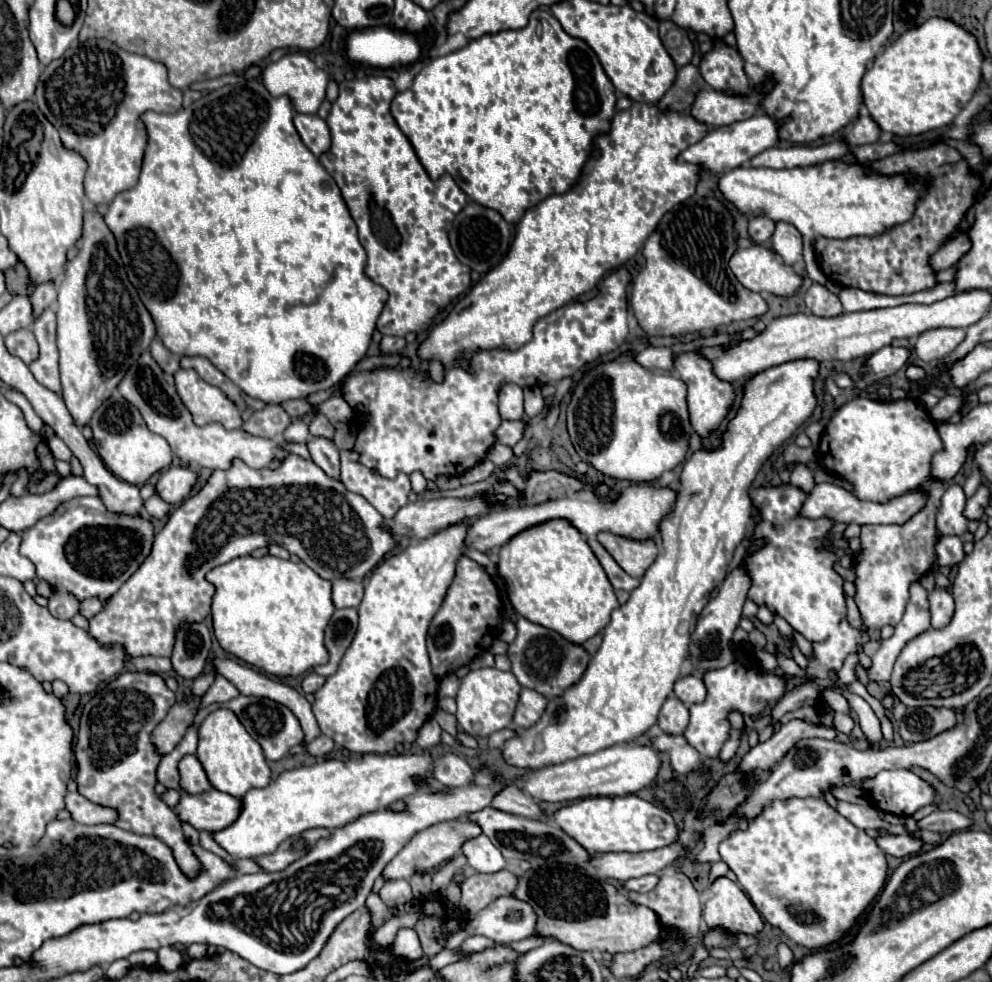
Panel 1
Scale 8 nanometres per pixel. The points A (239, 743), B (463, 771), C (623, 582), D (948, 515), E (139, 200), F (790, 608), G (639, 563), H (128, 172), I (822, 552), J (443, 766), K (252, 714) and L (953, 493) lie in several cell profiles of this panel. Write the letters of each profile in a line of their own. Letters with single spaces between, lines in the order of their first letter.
A
B J
C
D L
E
F I
G
H
K

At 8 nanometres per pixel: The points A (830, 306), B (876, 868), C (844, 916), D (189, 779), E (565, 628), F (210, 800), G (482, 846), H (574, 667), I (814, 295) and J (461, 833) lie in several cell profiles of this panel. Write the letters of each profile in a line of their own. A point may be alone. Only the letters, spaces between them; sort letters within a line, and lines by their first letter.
A I
B C
D
E
F
G
H
J

